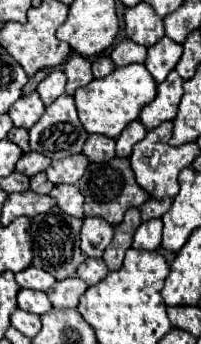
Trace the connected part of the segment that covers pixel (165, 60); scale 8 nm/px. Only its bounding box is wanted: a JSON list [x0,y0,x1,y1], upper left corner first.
[144,37,182,83]

